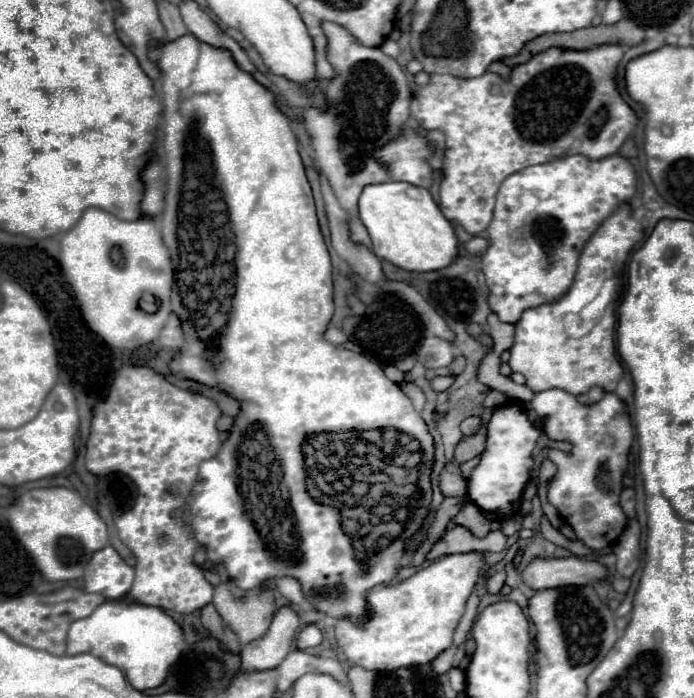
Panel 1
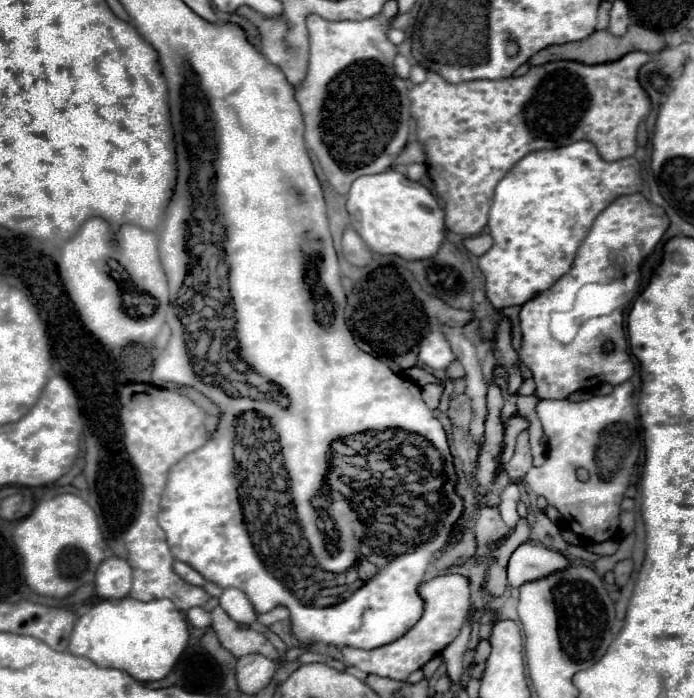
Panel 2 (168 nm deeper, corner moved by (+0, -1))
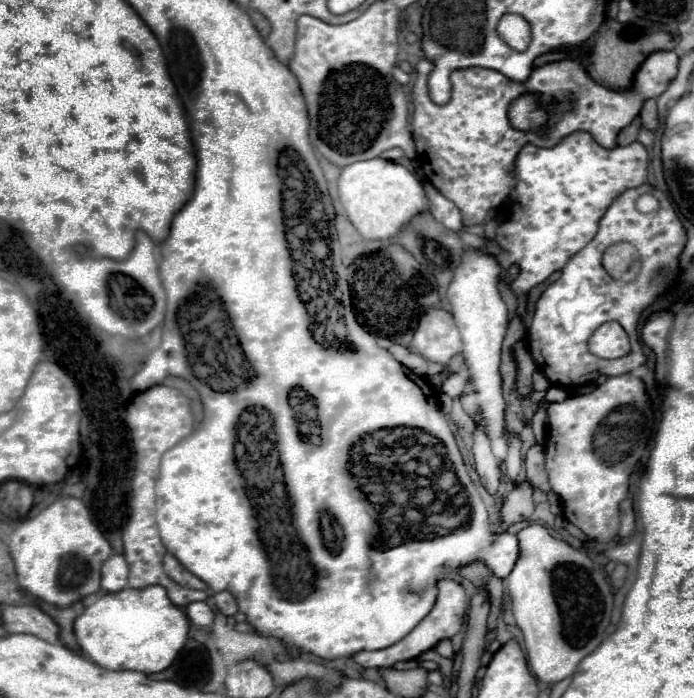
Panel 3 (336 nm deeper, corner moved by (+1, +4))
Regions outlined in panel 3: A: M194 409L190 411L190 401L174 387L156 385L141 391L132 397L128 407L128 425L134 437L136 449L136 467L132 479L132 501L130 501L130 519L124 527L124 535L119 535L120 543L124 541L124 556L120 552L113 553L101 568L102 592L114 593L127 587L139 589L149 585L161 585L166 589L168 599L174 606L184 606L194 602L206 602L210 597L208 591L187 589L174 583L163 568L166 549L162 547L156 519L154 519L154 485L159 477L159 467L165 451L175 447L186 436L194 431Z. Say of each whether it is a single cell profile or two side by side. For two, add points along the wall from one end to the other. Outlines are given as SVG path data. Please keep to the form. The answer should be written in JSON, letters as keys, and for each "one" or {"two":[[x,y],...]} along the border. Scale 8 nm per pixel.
{"A":{"two":[[123,556],[128,565],[128,586]]}}

